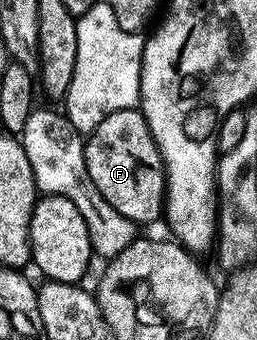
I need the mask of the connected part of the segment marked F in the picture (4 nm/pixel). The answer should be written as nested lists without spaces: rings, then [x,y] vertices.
[[[138,108],[126,109],[125,111],[113,111],[86,138],[83,146],[85,155],[85,167],[89,171],[89,179],[101,191],[101,195],[110,205],[115,208],[125,219],[142,223],[142,221],[160,220],[165,209],[165,174],[163,172],[163,156],[155,145],[153,135],[149,131],[147,121]]]

